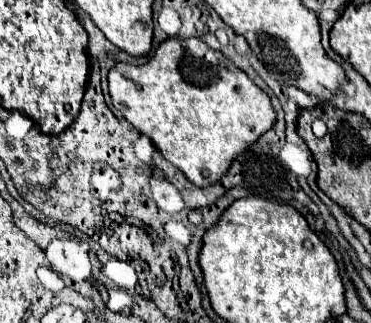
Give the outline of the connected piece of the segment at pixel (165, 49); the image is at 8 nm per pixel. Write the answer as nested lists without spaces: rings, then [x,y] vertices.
[[[197,37],[163,41],[145,65],[117,63],[109,71],[109,95],[111,103],[123,113],[123,117],[147,135],[161,155],[181,169],[197,187],[215,185],[229,171],[231,163],[275,125],[275,109],[269,95],[235,67],[229,57],[211,49]]]

